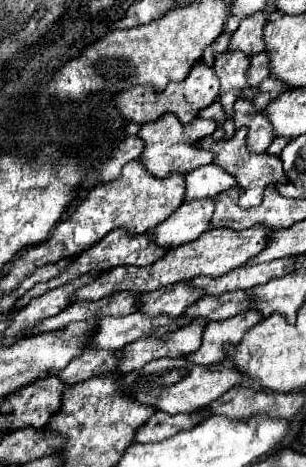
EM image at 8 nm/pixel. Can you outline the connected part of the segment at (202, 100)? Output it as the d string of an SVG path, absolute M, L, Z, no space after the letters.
M203 60L195 62L195 66L191 68L189 76L183 82L171 82L165 92L157 92L151 86L131 86L123 92L119 92L119 96L115 98L115 106L119 108L121 116L125 116L127 120L145 124L151 120L157 120L163 114L175 114L179 120L183 120L183 124L191 122L199 110L207 108L209 104L213 104L219 98L219 78L215 76L215 70L207 64L203 64Z

